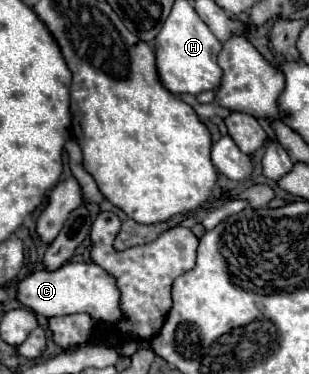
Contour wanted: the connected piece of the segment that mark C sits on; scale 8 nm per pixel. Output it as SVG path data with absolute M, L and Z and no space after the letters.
M65 263L57 271L35 271L19 283L17 299L43 317L87 313L93 321L111 325L121 319L121 293L113 275L95 263Z

